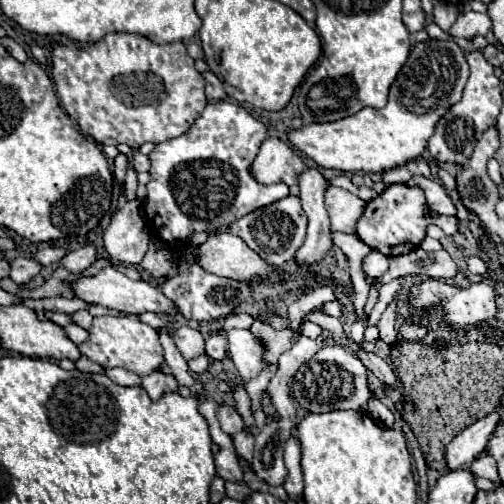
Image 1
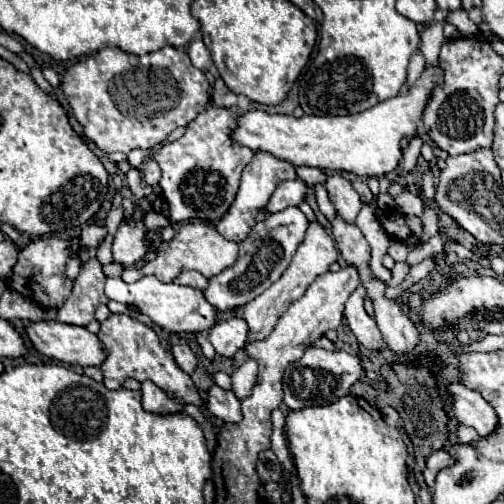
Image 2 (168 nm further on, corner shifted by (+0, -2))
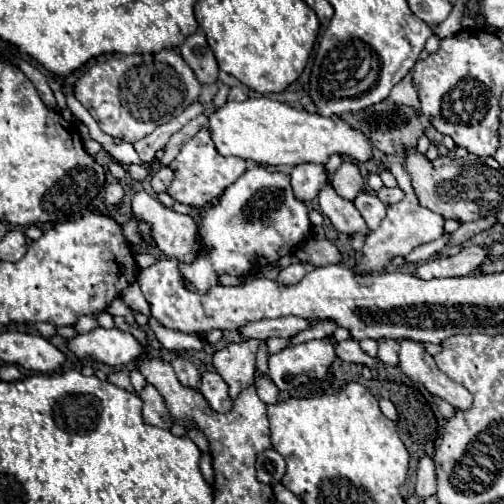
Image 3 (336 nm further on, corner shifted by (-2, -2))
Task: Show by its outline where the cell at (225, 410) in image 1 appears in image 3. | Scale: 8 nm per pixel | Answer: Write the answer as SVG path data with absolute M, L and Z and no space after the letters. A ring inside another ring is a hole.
M204 372L198 392L206 398L206 402L210 404L212 410L216 410L216 412L232 410L232 398L228 396L228 384L220 378L220 374Z

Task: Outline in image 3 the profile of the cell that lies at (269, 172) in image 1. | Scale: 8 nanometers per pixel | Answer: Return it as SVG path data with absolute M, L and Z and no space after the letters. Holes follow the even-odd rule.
M254 164L206 208L198 224L198 234L202 244L200 254L190 264L180 262L178 270L188 290L202 294L216 286L222 274L242 276L256 266L294 252L300 242L312 236L312 224L308 206L292 194L290 176L280 172L272 174Z

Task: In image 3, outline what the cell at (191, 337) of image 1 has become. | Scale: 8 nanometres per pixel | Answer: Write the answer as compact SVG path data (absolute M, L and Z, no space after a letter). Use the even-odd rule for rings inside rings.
M176 358L176 360L172 362L172 366L174 366L174 372L176 372L178 380L180 380L184 386L188 386L188 388L198 388L198 384L200 384L200 374L198 374L196 366L194 366L190 360Z

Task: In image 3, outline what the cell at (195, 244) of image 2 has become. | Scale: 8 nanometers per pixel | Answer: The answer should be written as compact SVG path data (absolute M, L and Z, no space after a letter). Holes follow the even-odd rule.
M136 192L132 198L132 218L122 226L126 240L130 244L140 244L144 242L144 234L138 230L138 224L150 224L150 238L154 240L154 244L168 256L168 258L176 258L180 262L192 262L196 258L196 252L200 250L200 242L198 242L198 226L196 222L186 216L186 214L178 214L172 208L162 206L156 198L152 198L148 192Z

